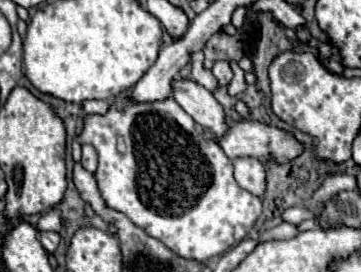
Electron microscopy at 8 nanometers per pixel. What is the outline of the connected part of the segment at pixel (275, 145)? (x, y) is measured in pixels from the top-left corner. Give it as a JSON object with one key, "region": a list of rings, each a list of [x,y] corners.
{"region":[[[256,120],[230,122],[226,138],[220,138],[228,158],[256,158],[262,164],[276,162],[286,164],[298,158],[304,146],[286,130],[268,126]]]}

